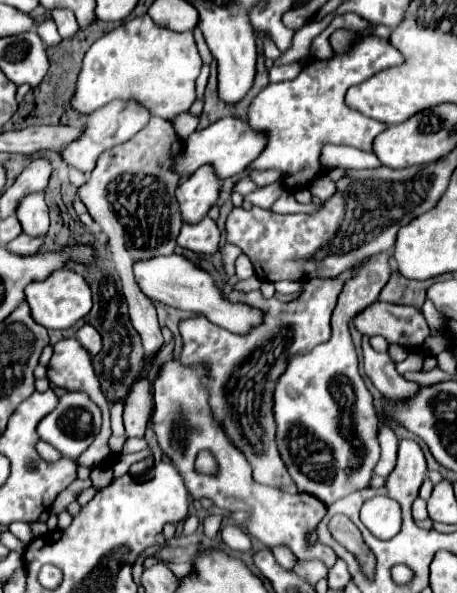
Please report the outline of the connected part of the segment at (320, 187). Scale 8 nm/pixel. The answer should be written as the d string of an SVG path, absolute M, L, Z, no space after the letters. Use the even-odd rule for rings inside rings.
M328 175L318 177L318 179L310 185L310 193L316 195L316 197L320 197L320 201L322 201L322 199L328 199L328 195L332 195L332 191L334 191L334 181L332 181Z

